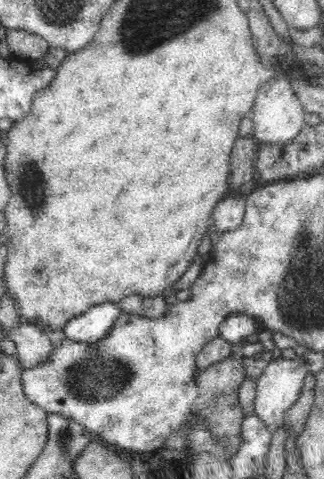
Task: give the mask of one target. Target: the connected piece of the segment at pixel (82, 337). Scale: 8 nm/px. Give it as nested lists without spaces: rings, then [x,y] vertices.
[[[104,302],[92,306],[82,316],[76,316],[66,322],[64,335],[75,342],[96,344],[98,340],[108,336],[108,332],[112,330],[112,326],[116,324],[116,319],[122,312],[124,311],[118,307],[118,303]]]

